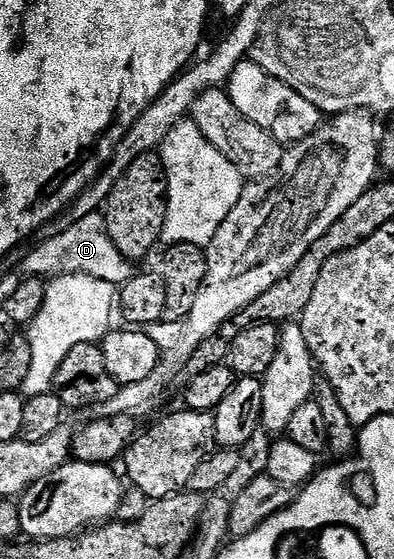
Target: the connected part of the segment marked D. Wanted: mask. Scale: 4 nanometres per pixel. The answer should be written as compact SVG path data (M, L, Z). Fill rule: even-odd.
M102 212L85 215L85 219L77 219L66 231L61 231L52 237L43 237L40 245L35 245L27 253L23 261L23 273L29 277L42 277L50 279L53 277L64 277L65 275L89 275L93 279L101 279L113 286L124 285L133 276L132 262L117 251L113 239L109 239L107 230L107 218Z

